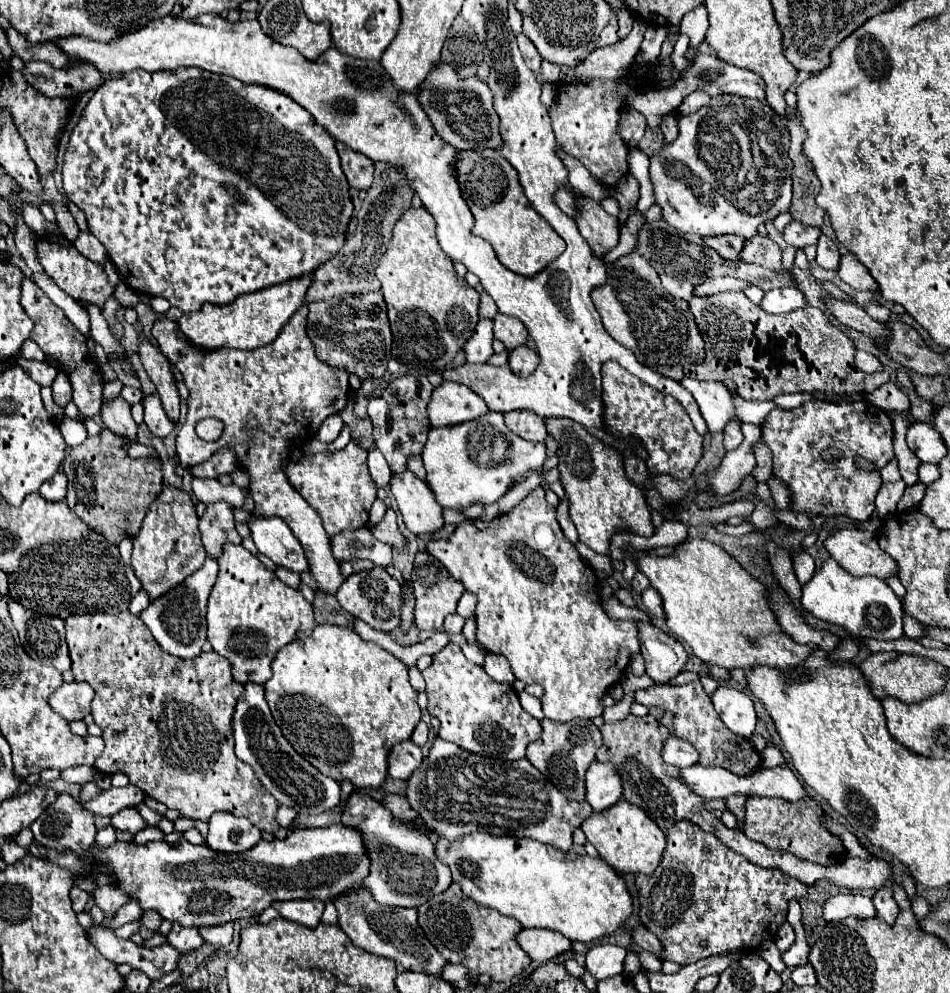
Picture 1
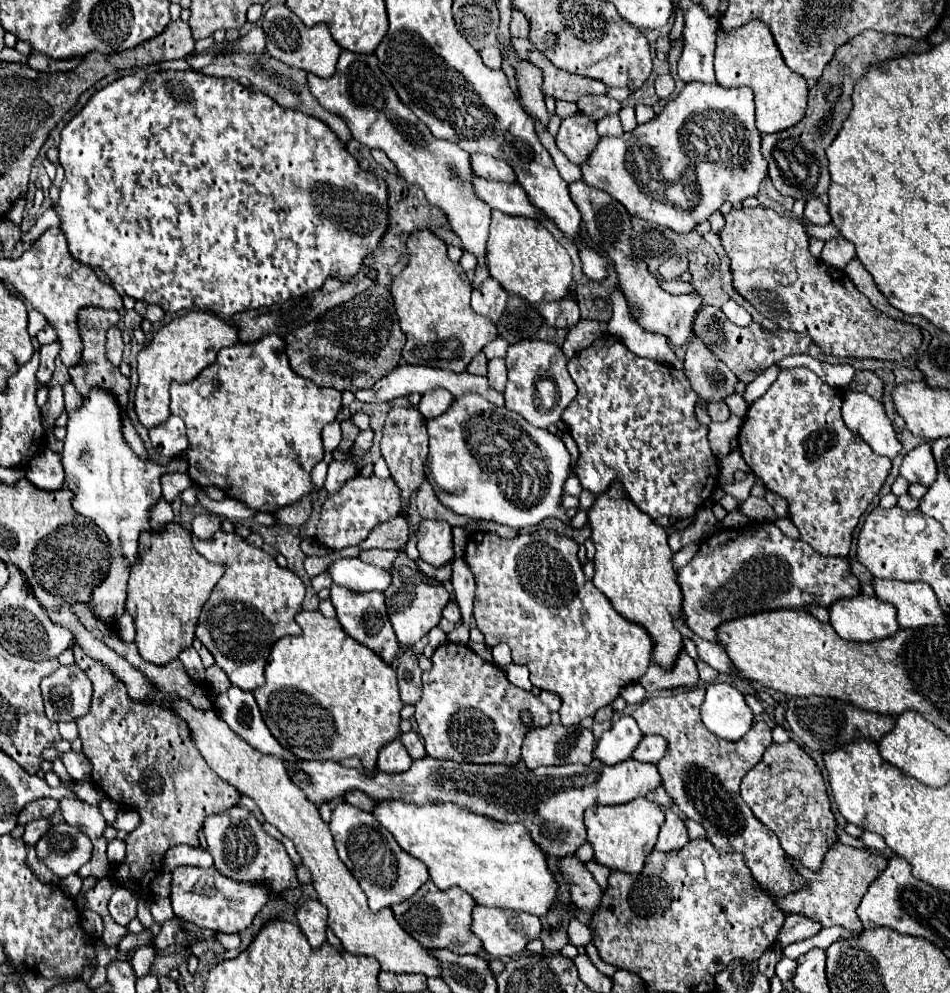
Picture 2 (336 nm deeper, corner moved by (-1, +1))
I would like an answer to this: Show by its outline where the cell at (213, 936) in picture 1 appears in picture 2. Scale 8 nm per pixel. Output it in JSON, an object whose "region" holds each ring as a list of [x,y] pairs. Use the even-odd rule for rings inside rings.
{"region":[[[218,933],[216,939],[218,939],[226,949],[238,949],[238,947],[240,947],[240,935],[238,935],[238,933],[232,933],[232,935]]]}

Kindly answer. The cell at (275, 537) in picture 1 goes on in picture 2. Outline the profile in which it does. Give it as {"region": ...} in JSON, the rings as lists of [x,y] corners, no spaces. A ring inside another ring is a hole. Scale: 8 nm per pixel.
{"region":[[[338,559],[328,567],[336,585],[352,591],[386,591],[392,585],[388,569],[368,565],[360,559]]]}

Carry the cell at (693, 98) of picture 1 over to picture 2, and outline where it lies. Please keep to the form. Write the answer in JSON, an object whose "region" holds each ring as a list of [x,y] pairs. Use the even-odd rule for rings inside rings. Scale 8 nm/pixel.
{"region":[[[660,75],[656,79],[656,95],[660,99],[668,99],[668,97],[672,97],[672,93],[674,93],[674,79],[672,79],[672,75]]]}

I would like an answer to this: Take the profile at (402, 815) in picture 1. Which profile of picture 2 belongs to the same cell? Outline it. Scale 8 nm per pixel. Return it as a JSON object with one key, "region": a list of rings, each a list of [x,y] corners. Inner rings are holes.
{"region":[[[348,791],[348,795],[344,795],[344,801],[358,809],[364,809],[364,811],[370,811],[374,807],[374,801],[370,797],[366,797],[362,791]]]}

